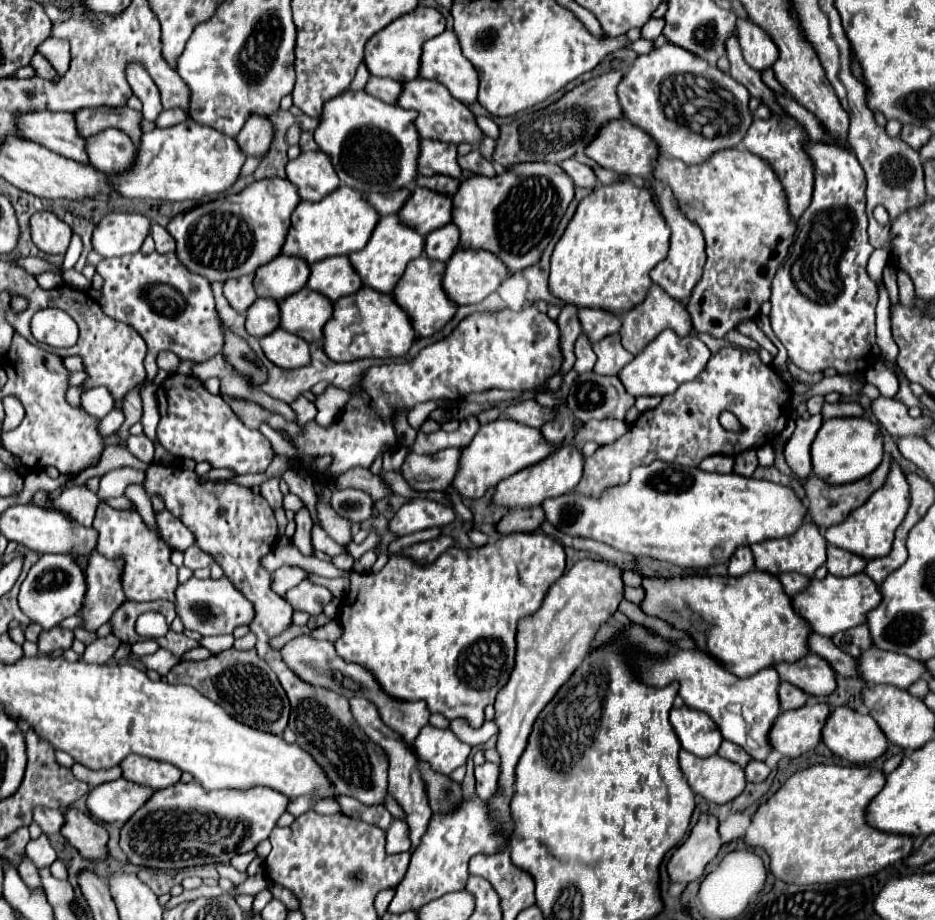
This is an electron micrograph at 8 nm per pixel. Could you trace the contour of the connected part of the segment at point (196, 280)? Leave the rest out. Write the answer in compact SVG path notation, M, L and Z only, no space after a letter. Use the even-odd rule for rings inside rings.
M133 253L113 259L103 259L97 265L97 273L103 277L103 297L99 305L103 311L121 321L131 325L147 343L145 355L145 371L147 377L141 387L143 399L143 419L141 425L145 427L145 435L157 443L157 399L155 399L155 375L157 375L157 353L159 351L173 351L183 361L207 361L215 357L223 349L223 335L219 329L219 319L215 311L211 283L189 271L175 253Z

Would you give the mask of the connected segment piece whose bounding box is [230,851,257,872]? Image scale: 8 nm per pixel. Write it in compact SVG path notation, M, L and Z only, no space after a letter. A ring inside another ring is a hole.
M251 851L249 853L244 853L241 855L236 855L231 859L230 863L232 866L234 866L237 870L244 872L246 871L247 867L251 863L251 861L255 858L256 856L255 851Z

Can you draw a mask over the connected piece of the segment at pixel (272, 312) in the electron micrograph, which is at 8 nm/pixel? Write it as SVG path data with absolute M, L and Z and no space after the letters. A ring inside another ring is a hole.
M257 299L247 309L247 331L249 335L269 335L279 327L279 303L275 299Z

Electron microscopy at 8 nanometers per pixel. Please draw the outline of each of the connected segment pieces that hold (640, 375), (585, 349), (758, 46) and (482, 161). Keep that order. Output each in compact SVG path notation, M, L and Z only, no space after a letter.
M663 331L631 363L627 363L623 371L617 373L617 377L623 383L625 391L635 399L645 395L669 395L675 393L681 383L695 379L695 375L703 371L709 357L711 351L695 335L677 337L673 331Z
M581 335L581 337L577 339L577 343L575 343L575 357L577 357L577 359L575 359L573 371L577 371L577 373L587 373L587 371L593 369L597 357L595 357L591 345L587 343L587 337L585 337L585 335Z
M749 19L739 21L739 45L747 65L759 73L771 69L779 57L775 43L771 43L771 39L767 39L767 35L763 35L763 31L759 31Z
M471 151L471 153L467 153L467 155L459 155L457 157L457 161L459 161L459 165L461 165L461 169L467 169L467 171L473 171L473 173L477 173L477 175L487 175L487 177L491 177L491 175L495 175L497 171L495 171L495 167L493 167L493 163L491 161L487 161L479 151Z

